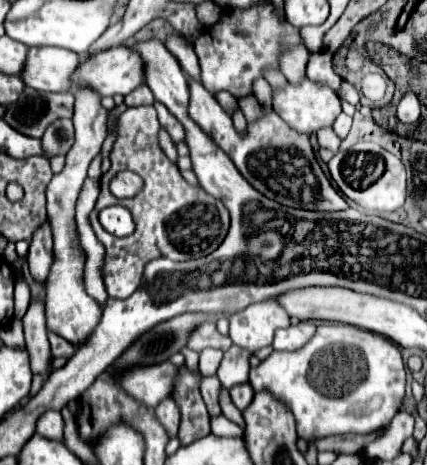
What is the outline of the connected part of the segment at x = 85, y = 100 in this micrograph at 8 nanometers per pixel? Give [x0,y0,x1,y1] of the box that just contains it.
[46,88,108,346]

